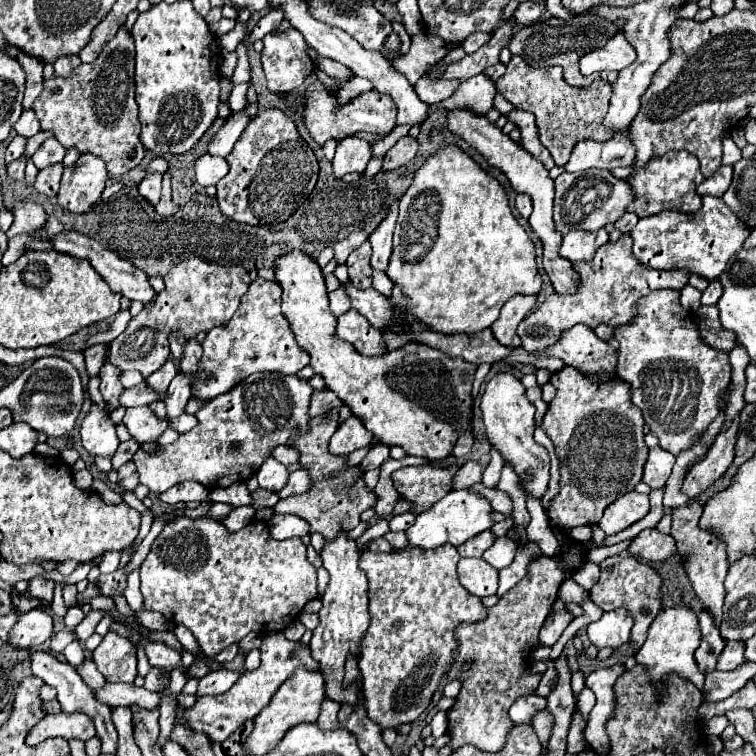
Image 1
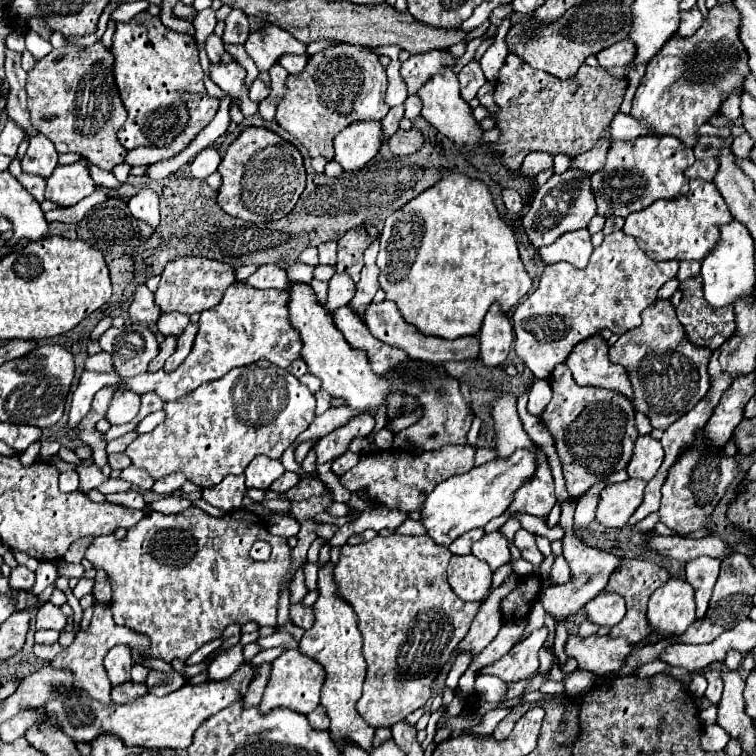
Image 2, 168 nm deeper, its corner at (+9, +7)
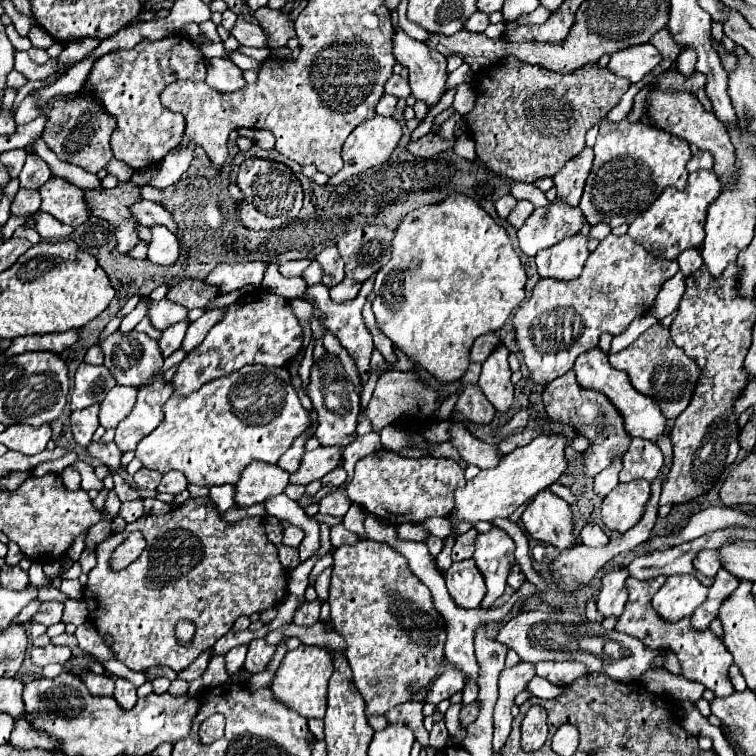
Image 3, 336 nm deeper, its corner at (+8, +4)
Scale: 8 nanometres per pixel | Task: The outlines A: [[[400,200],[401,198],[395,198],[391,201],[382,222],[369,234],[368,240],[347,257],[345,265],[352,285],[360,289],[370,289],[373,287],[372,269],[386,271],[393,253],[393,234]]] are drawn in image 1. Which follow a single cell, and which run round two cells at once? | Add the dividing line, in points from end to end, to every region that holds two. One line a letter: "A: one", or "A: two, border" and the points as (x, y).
A: two, border (366, 240), (370, 244), (370, 264), (373, 267)

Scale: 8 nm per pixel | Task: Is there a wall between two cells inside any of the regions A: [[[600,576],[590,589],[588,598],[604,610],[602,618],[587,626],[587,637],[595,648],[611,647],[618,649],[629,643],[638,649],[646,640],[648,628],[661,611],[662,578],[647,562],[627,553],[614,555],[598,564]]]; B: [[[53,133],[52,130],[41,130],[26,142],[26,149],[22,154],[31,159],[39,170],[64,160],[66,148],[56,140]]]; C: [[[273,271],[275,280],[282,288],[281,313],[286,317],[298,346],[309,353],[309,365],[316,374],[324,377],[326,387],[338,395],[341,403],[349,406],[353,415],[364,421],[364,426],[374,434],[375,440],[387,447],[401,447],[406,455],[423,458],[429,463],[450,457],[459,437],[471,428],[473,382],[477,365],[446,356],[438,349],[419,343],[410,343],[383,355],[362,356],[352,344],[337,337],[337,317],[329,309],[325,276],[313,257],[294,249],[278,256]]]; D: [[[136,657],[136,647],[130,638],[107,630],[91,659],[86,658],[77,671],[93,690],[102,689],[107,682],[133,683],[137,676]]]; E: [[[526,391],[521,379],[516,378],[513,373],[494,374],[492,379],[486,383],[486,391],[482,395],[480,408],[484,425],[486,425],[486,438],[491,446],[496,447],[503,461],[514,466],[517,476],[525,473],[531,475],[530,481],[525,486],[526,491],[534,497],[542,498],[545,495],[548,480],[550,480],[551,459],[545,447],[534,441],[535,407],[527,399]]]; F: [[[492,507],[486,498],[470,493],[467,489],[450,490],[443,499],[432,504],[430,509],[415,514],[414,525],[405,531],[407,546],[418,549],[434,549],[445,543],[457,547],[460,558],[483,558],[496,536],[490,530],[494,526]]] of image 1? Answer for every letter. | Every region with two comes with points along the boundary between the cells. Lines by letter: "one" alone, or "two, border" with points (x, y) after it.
A: two, border (605, 612), (621, 607), (629, 613), (633, 621), (629, 642)
B: two, border (53, 136), (47, 138), (34, 151), (31, 158)
C: one
D: two, border (91, 659), (98, 671), (106, 682)
E: one
F: two, border (489, 530), (486, 529), (478, 532), (465, 540), (457, 548)

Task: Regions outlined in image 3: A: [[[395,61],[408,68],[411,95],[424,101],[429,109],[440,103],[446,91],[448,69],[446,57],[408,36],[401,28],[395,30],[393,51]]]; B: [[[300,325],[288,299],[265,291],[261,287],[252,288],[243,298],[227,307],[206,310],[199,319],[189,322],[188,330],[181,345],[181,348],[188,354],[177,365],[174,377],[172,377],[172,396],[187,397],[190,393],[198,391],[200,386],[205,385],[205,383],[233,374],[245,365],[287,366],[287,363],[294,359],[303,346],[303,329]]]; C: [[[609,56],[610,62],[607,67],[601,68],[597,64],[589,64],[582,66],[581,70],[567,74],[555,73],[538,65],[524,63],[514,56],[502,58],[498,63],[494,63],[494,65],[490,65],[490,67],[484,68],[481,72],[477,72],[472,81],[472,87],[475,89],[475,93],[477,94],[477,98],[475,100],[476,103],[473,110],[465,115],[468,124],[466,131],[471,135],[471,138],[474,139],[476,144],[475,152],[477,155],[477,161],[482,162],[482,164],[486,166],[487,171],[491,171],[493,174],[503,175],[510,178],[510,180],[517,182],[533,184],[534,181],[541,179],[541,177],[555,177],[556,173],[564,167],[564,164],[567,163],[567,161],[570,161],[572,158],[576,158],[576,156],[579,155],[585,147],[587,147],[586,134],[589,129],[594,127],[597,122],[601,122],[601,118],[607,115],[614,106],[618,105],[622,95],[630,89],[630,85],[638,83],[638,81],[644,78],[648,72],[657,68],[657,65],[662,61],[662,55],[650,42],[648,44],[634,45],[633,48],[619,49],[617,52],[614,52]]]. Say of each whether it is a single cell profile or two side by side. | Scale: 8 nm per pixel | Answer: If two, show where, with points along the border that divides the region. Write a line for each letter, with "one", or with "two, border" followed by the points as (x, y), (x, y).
A: one
B: two, border (224, 308), (221, 318), (206, 333), (201, 342), (188, 353)
C: two, border (606, 68), (617, 76), (625, 77), (632, 83)

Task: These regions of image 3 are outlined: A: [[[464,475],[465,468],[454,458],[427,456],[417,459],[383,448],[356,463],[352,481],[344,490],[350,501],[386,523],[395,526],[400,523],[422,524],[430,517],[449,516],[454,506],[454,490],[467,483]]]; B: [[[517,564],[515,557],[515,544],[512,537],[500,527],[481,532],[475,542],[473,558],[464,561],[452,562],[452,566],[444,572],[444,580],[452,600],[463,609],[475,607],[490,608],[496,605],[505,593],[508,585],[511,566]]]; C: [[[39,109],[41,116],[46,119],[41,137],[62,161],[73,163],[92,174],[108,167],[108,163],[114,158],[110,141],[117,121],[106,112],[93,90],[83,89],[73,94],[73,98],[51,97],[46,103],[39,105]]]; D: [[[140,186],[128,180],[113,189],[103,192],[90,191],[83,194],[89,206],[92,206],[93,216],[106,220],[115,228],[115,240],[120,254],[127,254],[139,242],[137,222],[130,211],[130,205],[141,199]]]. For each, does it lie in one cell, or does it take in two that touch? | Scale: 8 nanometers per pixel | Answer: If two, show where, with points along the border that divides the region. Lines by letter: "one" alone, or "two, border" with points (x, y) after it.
A: one
B: two, border (473, 558), (486, 588), (480, 606)
C: one
D: one

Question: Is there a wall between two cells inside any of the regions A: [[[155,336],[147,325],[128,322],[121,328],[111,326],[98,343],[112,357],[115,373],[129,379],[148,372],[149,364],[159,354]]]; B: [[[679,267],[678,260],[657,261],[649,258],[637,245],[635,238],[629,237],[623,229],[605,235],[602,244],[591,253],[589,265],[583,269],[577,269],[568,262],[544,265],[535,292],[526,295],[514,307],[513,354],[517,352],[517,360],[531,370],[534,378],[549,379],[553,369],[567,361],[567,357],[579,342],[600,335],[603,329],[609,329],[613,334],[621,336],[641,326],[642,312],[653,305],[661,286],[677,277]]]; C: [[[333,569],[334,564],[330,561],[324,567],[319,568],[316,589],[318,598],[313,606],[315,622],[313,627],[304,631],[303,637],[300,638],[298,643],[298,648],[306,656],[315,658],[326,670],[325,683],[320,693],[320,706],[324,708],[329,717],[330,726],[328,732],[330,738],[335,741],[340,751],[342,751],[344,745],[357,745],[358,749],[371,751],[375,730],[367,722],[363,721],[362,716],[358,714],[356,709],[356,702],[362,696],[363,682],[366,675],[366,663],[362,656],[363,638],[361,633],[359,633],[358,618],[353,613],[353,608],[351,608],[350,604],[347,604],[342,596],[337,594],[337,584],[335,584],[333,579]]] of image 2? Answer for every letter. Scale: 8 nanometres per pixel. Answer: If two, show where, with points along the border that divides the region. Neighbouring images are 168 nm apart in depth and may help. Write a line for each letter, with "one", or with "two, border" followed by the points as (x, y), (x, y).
A: one
B: one
C: one

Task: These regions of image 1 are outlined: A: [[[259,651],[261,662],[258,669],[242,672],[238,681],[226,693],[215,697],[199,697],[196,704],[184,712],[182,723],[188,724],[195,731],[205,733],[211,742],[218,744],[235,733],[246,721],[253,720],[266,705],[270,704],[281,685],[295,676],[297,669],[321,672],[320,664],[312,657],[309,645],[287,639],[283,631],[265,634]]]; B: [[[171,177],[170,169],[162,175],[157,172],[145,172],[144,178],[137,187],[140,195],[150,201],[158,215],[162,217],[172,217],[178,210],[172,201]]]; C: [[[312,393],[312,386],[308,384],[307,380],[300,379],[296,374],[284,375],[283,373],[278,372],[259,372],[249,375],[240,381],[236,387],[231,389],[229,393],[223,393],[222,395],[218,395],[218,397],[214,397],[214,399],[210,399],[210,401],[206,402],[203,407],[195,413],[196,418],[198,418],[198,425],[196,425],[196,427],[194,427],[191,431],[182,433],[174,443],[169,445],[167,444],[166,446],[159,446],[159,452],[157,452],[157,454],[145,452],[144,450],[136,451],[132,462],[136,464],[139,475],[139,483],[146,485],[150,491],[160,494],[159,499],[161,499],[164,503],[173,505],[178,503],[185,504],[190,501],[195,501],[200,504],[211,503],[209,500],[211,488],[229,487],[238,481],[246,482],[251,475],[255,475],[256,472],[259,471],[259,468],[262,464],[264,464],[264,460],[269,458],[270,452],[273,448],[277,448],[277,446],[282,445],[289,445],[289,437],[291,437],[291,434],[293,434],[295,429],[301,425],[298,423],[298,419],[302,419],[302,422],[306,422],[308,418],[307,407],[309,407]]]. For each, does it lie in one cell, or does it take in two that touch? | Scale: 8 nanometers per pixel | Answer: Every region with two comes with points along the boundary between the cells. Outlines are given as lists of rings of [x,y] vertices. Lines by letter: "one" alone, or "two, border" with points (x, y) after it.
A: one
B: two, border (162, 175), (159, 199), (155, 206)
C: two, border (210, 489), (197, 480), (188, 479), (172, 485), (160, 494)

